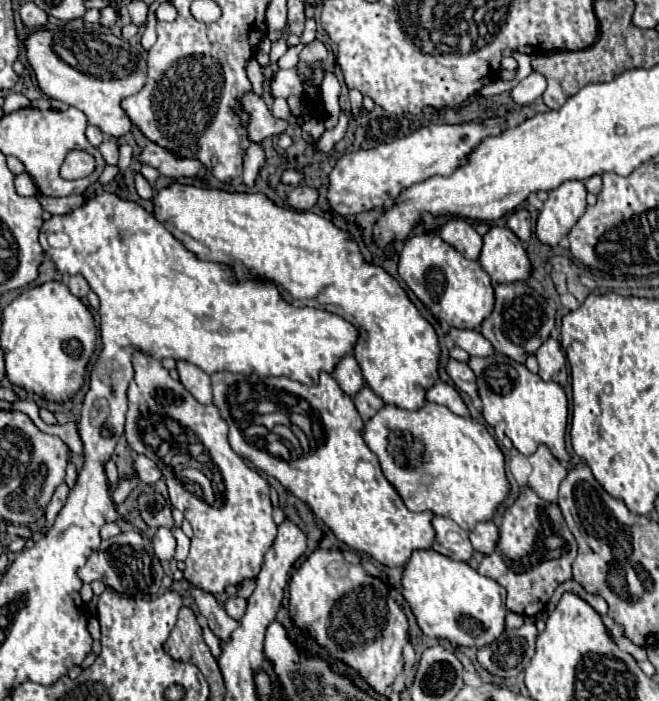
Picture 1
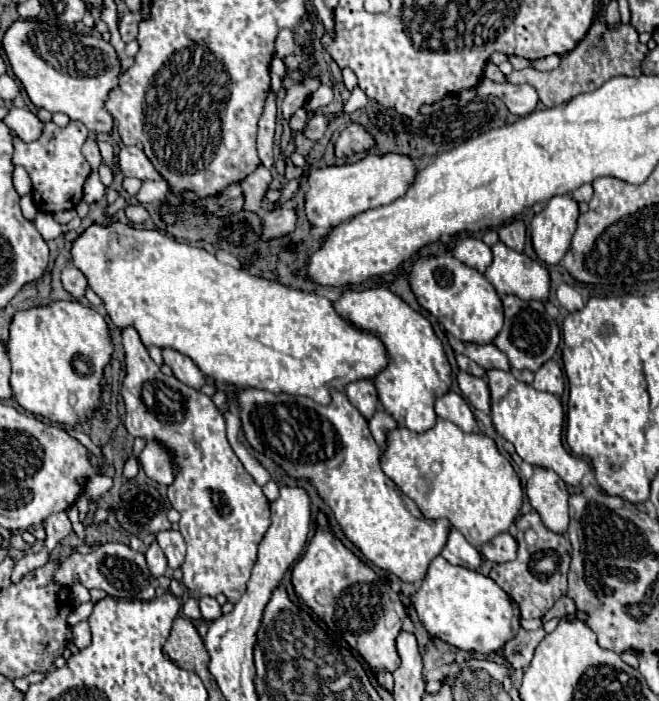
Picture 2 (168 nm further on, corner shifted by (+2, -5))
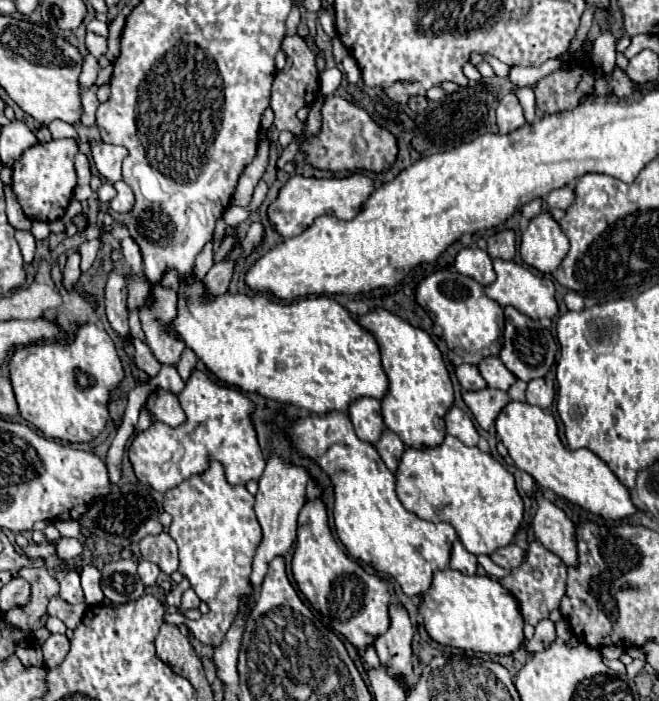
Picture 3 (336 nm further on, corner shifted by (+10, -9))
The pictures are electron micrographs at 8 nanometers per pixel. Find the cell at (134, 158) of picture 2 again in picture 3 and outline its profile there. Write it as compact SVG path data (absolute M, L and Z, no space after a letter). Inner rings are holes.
M90 141L90 149L92 149L92 159L98 173L108 181L120 181L122 179L120 167L128 151L124 147L108 145L104 141Z

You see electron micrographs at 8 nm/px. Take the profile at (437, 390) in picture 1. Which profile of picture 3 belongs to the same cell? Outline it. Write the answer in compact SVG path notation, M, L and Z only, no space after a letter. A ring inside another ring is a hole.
M452 407L448 411L448 415L446 415L446 431L448 431L448 435L458 437L468 447L478 443L478 431L476 431L472 419L458 407Z

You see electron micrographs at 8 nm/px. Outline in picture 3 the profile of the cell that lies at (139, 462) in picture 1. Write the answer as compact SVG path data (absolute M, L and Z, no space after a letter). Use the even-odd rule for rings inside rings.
M196 369L186 381L186 387L178 393L178 401L186 413L184 425L170 427L152 421L146 431L134 437L128 449L128 457L140 483L148 483L158 493L166 493L188 477L204 473L212 459L222 463L230 485L246 485L250 479L258 481L262 477L266 461L252 423L254 403L242 395L240 389L216 383Z

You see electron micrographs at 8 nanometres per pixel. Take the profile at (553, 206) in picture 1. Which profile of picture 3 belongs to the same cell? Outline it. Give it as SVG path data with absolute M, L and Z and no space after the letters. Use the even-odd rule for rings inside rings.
M540 213L538 217L534 217L528 229L522 233L520 257L526 265L538 269L540 273L556 271L566 253L568 237L548 213Z

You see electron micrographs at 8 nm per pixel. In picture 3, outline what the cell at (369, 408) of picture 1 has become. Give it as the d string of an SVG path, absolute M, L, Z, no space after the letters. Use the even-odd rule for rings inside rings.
M384 431L384 435L376 443L376 451L380 453L382 461L386 463L386 467L392 473L396 471L396 465L400 461L400 453L404 453L404 449L406 449L406 445L402 447L402 439L396 433L392 433L392 431Z

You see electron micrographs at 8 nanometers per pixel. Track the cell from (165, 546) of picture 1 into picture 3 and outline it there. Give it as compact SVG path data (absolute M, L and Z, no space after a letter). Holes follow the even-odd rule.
M140 559L140 563L138 563L138 575L140 575L142 583L146 587L150 587L150 585L156 583L156 579L160 575L160 569L158 569L158 565L154 565L154 563L146 561L146 559Z

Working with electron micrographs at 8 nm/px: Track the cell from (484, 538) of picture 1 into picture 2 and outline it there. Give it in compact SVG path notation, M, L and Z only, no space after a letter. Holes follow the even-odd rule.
M498 533L490 543L480 547L480 553L492 563L506 563L516 557L516 541L510 533Z

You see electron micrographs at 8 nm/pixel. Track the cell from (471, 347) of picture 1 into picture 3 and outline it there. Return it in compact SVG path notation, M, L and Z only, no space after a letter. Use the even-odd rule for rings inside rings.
M486 357L480 361L478 365L482 377L486 379L488 387L492 389L500 389L500 391L508 391L512 387L512 383L516 381L516 375L510 373L504 363L498 357Z

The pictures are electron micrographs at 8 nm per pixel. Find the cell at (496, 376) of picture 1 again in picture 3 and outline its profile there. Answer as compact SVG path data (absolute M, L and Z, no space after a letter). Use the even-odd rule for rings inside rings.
M510 401L496 419L496 433L508 447L516 467L530 473L540 487L552 489L558 497L612 521L630 517L638 511L630 499L630 491L618 481L618 477L598 455L594 455L590 449L570 451L564 447L558 437L558 425L552 413L528 403Z

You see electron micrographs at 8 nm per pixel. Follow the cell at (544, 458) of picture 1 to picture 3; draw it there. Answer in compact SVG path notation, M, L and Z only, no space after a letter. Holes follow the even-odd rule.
M538 493L538 509L532 527L536 541L556 553L568 567L578 565L576 527L566 517L566 513L558 509L552 501L548 501L542 493Z

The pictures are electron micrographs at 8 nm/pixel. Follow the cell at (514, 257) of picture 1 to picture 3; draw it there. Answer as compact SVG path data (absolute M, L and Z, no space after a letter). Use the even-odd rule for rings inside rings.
M496 259L494 261L494 271L496 271L496 281L492 285L486 287L486 295L490 299L494 299L500 307L506 307L506 305L512 305L514 309L518 309L520 313L532 317L532 319L552 319L556 313L558 313L558 303L554 299L554 283L552 279L546 279L546 277L538 277L536 273L532 273L528 267L522 267L514 261L502 261L502 259Z

